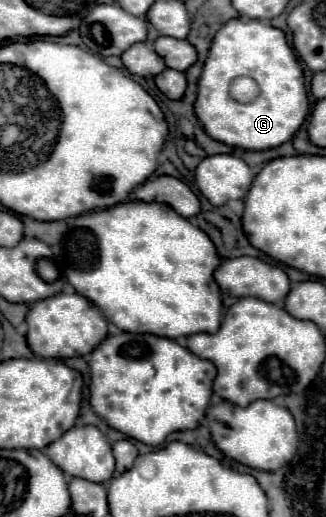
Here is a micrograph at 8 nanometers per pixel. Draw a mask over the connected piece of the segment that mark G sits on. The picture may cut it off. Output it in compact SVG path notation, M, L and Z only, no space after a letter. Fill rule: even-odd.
M242 17L230 19L226 25L222 25L222 29L214 35L212 47L208 51L208 59L204 63L204 69L198 81L198 99L194 103L194 111L200 123L204 125L204 131L212 139L232 147L262 151L262 149L272 149L290 141L309 114L309 106L307 91L304 89L303 70L298 63L298 57L294 55L292 47L286 41L286 33L258 19L242 19ZM236 77L252 77L258 83L260 93L254 101L240 103L230 97L228 89Z

